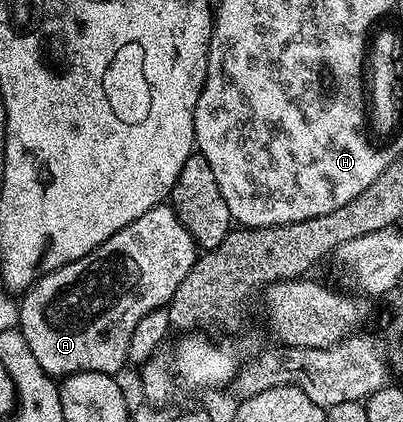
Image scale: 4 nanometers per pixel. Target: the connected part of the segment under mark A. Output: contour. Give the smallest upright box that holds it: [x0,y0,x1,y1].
[17,202,197,378]

